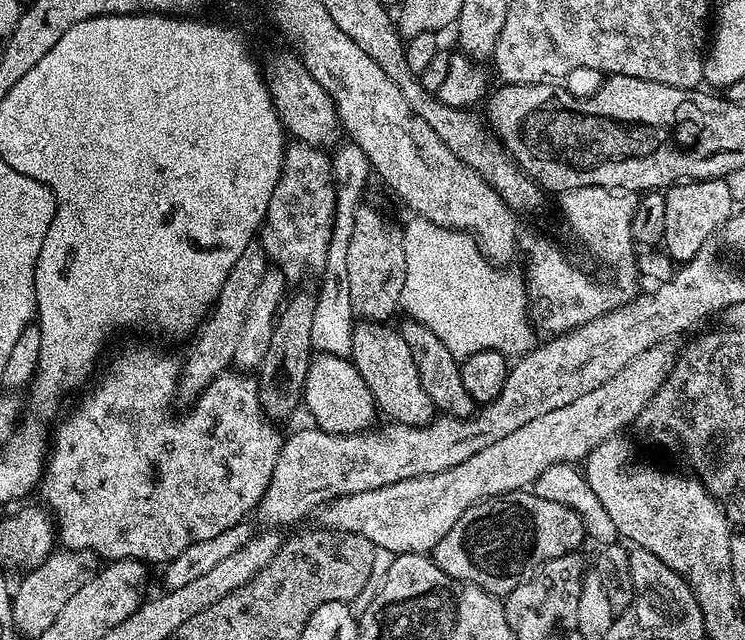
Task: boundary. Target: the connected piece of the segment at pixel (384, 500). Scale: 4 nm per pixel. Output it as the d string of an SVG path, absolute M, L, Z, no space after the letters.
M661 342L646 350L637 360L626 365L621 372L614 374L598 390L590 390L590 394L582 394L582 398L570 402L570 406L558 406L558 410L550 410L550 414L542 414L542 418L534 418L526 422L506 438L498 438L494 446L486 446L486 450L478 450L466 462L458 462L458 466L450 466L450 470L435 472L433 476L415 476L409 480L402 479L393 484L383 484L380 488L371 488L358 494L337 496L329 499L328 504L320 512L319 523L326 528L342 528L347 532L357 532L372 541L379 548L386 548L399 554L401 552L427 553L434 548L440 537L458 522L458 518L470 507L490 496L501 496L504 492L519 492L527 489L533 480L555 464L583 461L603 440L613 439L628 423L635 421L644 411L650 398L660 388L660 384L668 374L674 360L674 352L668 349L667 343Z

